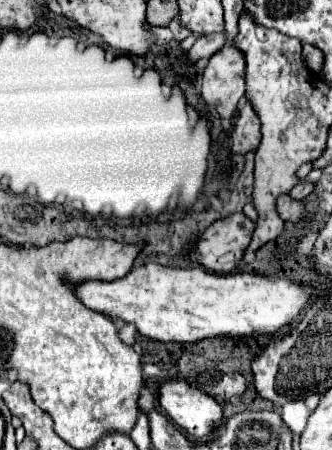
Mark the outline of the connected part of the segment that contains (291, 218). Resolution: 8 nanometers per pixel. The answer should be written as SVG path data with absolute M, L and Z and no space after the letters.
M282 194L282 196L278 198L278 204L276 204L276 208L278 208L278 214L280 214L280 218L282 218L282 220L298 224L300 220L304 220L306 202L304 202L304 200L298 200L298 202L294 202L294 198L290 198L288 194Z

